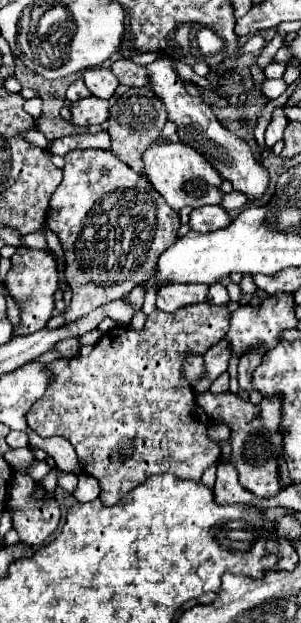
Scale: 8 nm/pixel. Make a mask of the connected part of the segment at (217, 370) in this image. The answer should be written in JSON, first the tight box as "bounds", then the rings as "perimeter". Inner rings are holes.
{"bounds":[194,340,230,394],"perimeter":[[[220,340],[216,346],[212,346],[206,354],[206,376],[202,376],[202,380],[198,380],[198,384],[194,384],[194,392],[202,394],[210,388],[210,384],[216,380],[216,376],[220,376],[222,372],[228,370],[228,360],[230,360],[230,344],[226,344],[226,340]]]}

